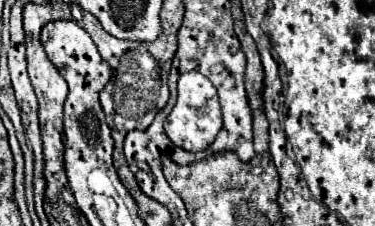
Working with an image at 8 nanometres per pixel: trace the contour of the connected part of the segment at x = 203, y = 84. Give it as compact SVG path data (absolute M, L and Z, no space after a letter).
M198 71L184 73L178 81L178 101L164 123L168 139L184 151L198 153L198 151L208 149L208 145L212 145L212 141L216 139L216 135L222 129L222 123L224 121L222 121L222 113L220 113L220 101L218 101L216 87Z

